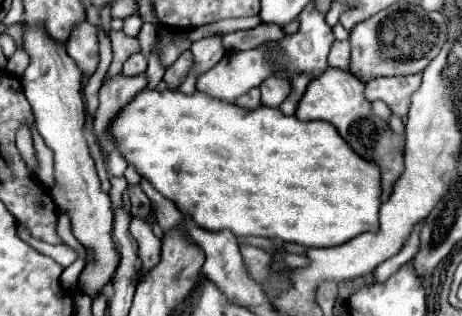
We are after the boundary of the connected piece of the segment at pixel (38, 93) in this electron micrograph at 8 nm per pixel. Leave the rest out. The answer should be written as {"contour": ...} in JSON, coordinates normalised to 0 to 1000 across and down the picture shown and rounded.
{"contour":[[[43,66],[56,92],[52,155],[65,174],[65,206],[48,237],[48,275],[56,313],[69,332],[78,402],[95,434],[95,453],[117,478],[117,636],[134,674],[147,680],[160,750],[190,801],[186,845],[169,877],[169,902],[182,934],[208,946],[242,889],[242,870],[260,832],[251,769],[242,750],[242,642],[216,598],[216,560],[195,497],[182,434],[182,326],[177,326],[177,231],[156,180],[147,180],[139,142],[121,136],[87,85],[69,85]]]}

